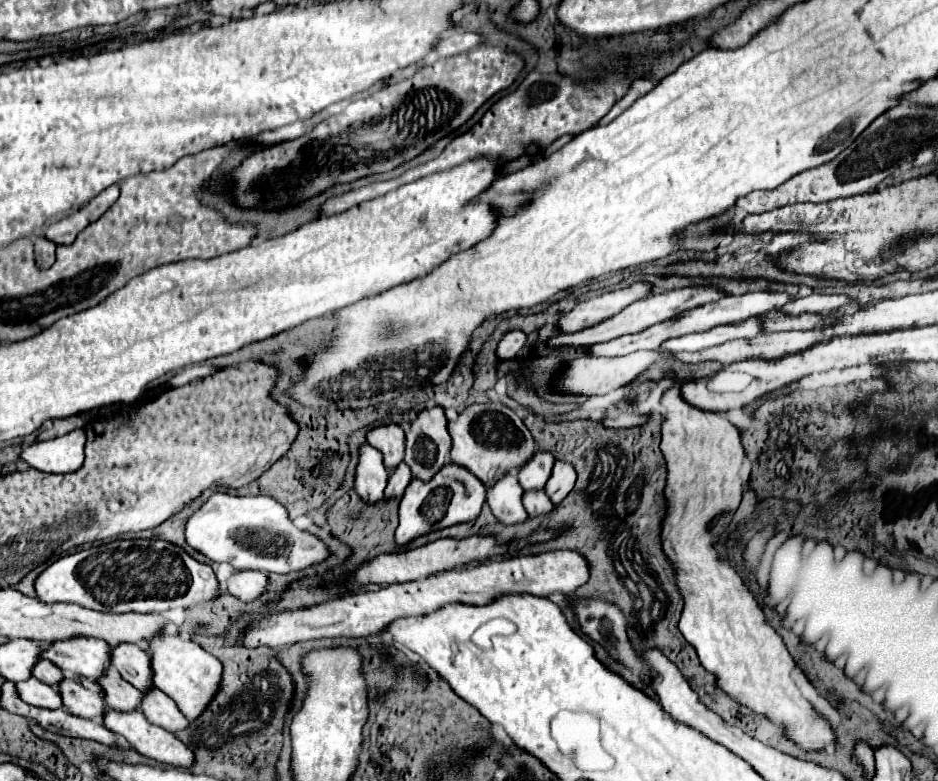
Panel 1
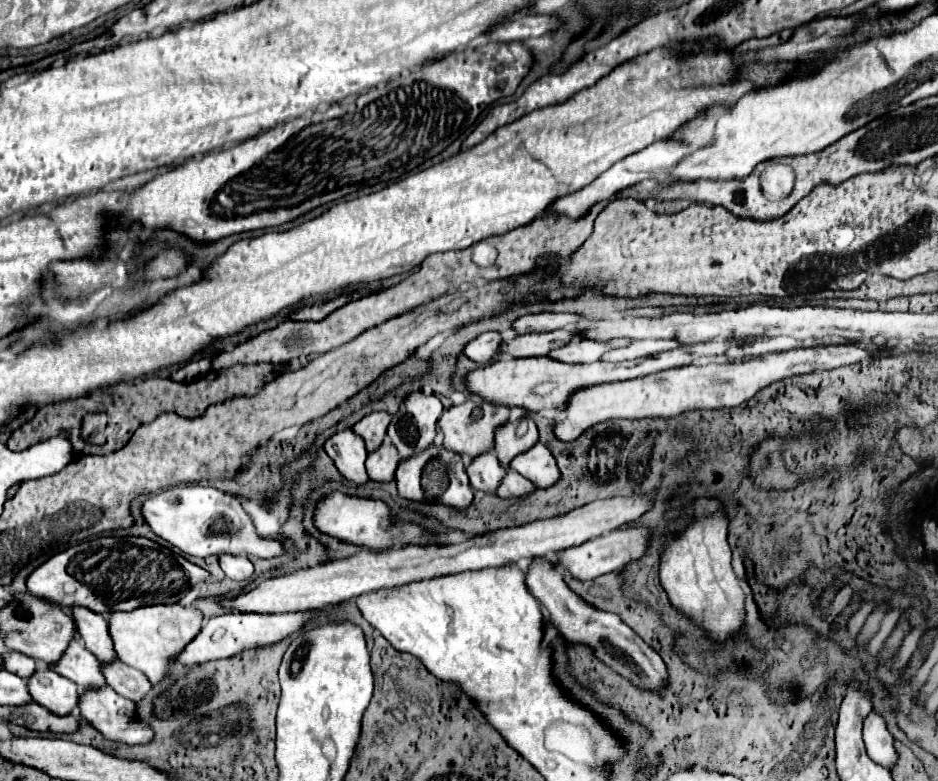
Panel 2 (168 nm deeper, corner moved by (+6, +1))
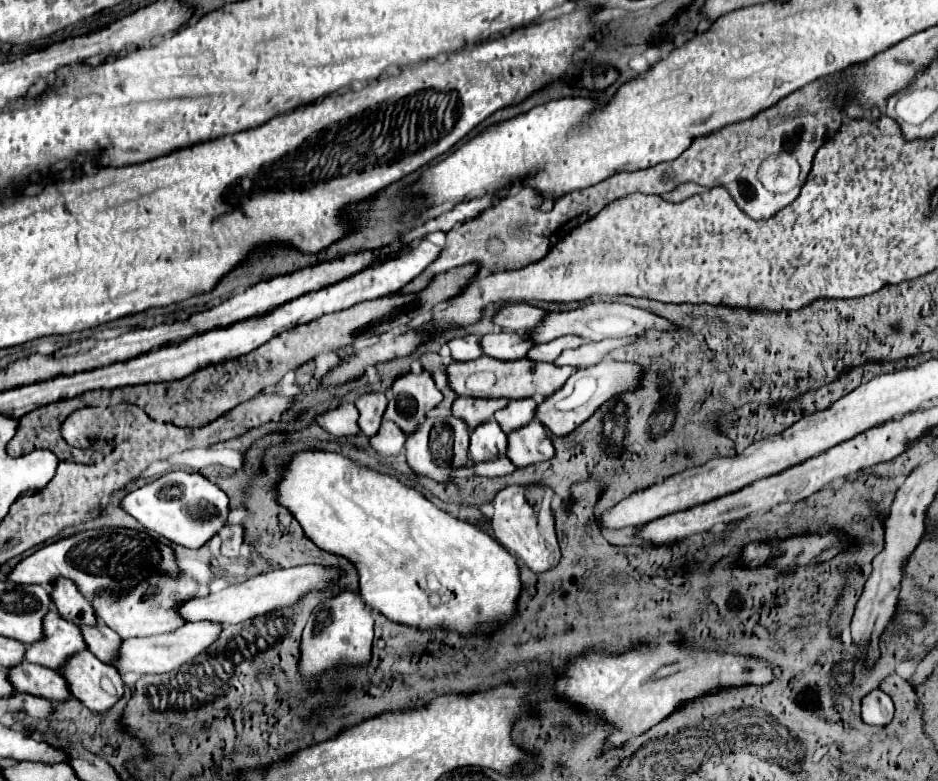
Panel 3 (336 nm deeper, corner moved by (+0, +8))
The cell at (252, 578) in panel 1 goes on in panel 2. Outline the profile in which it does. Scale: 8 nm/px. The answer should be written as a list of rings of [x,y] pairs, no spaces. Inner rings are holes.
[[[221,556],[219,566],[231,580],[247,580],[253,574],[253,564],[245,556]]]

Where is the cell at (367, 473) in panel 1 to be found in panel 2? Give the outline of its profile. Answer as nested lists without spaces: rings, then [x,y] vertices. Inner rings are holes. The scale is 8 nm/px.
[[[343,430],[333,434],[325,442],[325,452],[333,458],[337,470],[345,480],[357,486],[363,486],[369,482],[369,476],[365,470],[365,460],[367,460],[365,442],[353,430]]]

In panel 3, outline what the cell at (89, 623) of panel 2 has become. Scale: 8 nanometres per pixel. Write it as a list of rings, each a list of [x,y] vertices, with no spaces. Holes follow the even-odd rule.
[[[57,577],[53,581],[53,589],[51,589],[51,601],[53,605],[59,609],[59,613],[75,623],[75,625],[93,625],[95,623],[95,613],[93,613],[93,607],[87,599],[81,597],[79,589],[75,587],[75,583],[71,579],[65,579],[65,577]]]

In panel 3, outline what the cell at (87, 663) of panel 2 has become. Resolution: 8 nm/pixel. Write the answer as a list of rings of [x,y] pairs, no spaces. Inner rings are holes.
[[[51,607],[43,617],[43,639],[25,647],[23,659],[49,669],[61,669],[67,657],[87,649],[87,645],[83,645],[79,627],[65,621],[55,607]]]

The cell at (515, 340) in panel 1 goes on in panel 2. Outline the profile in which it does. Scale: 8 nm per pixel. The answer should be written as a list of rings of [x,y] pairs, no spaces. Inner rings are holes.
[[[485,332],[481,336],[477,336],[475,340],[471,340],[465,346],[465,354],[475,360],[475,362],[491,362],[495,358],[495,354],[499,354],[499,348],[503,346],[503,336],[501,332]]]

